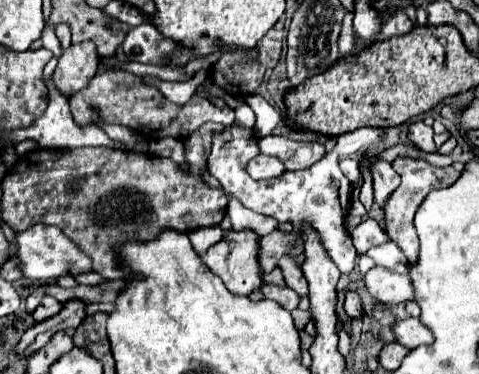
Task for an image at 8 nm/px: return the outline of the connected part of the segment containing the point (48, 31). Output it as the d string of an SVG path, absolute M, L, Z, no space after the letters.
M46 26L46 28L44 28L44 32L42 32L42 44L44 44L44 48L46 48L46 50L50 50L56 58L60 58L60 54L64 52L64 48L62 48L60 40L56 38L56 34L54 34L54 30L52 30L50 26Z

